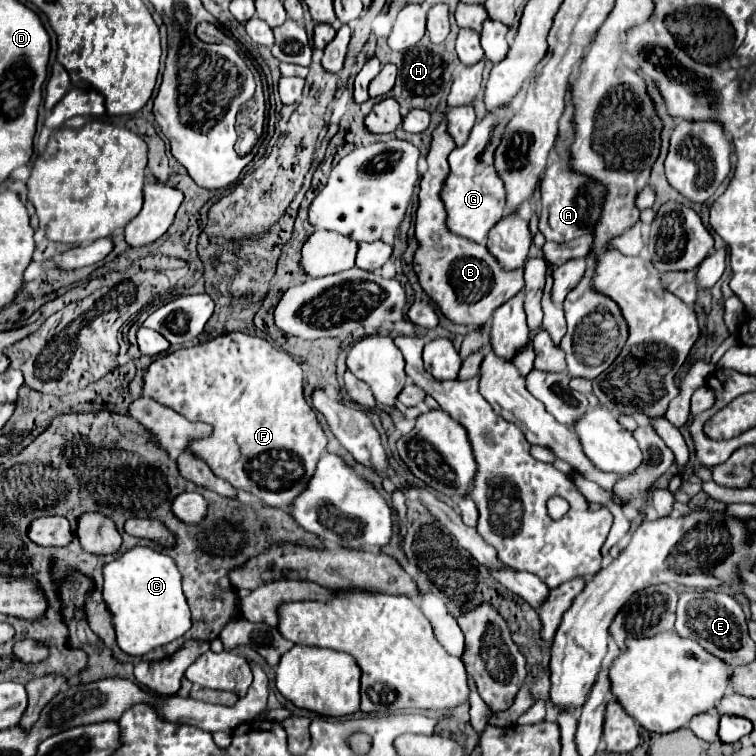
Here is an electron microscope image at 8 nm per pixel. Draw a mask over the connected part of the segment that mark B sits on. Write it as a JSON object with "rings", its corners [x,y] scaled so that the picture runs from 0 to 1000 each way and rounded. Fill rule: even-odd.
{"rings":[[[590,151],[587,159],[571,175],[571,193],[563,206],[566,228],[556,238],[556,270],[550,278],[550,317],[553,331],[548,336],[548,360],[556,370],[558,384],[571,394],[571,399],[582,407],[582,413],[601,429],[614,431],[643,431],[651,421],[653,410],[672,399],[680,389],[693,381],[690,357],[669,360],[659,352],[659,347],[648,339],[643,325],[619,320],[611,312],[593,307],[590,302],[590,280],[587,270],[579,262],[585,243],[593,233],[593,204],[603,196],[595,177],[590,177]],[[632,389],[640,389],[632,394]]]}

